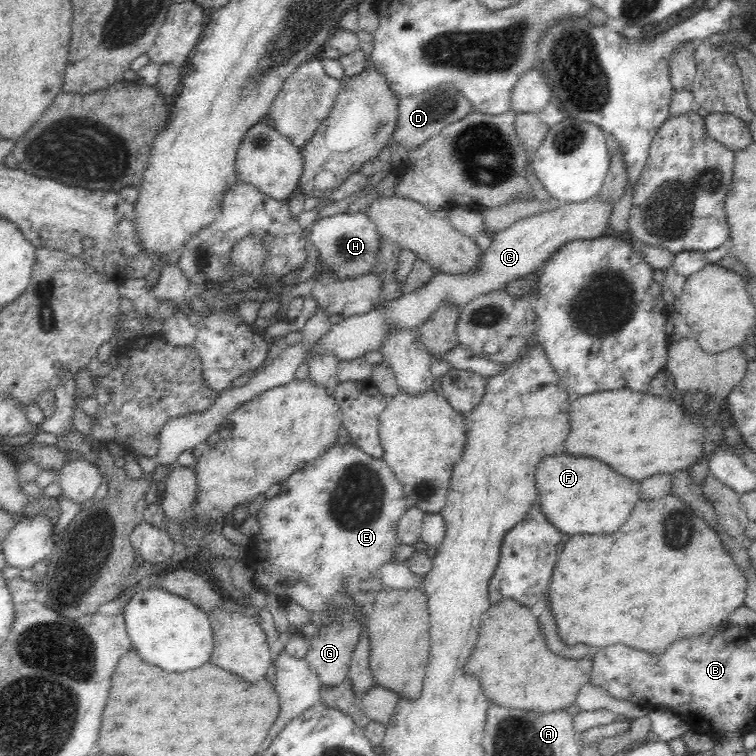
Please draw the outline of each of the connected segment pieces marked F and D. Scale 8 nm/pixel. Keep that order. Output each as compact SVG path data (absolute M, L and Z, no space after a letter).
M566 452L538 464L535 485L546 519L570 536L612 534L627 521L638 502L639 481L620 476L598 459L574 457Z
M440 85L432 91L428 90L428 92L420 94L420 96L402 98L398 103L398 121L391 136L392 143L400 144L400 147L407 151L418 149L446 126L461 120L466 114L472 112L473 107L470 102L452 85Z

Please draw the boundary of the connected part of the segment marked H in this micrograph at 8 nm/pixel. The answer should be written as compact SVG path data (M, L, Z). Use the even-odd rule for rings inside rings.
M345 211L335 216L316 218L311 227L310 240L318 253L314 276L330 273L338 279L349 279L371 272L379 253L379 233L365 212Z

